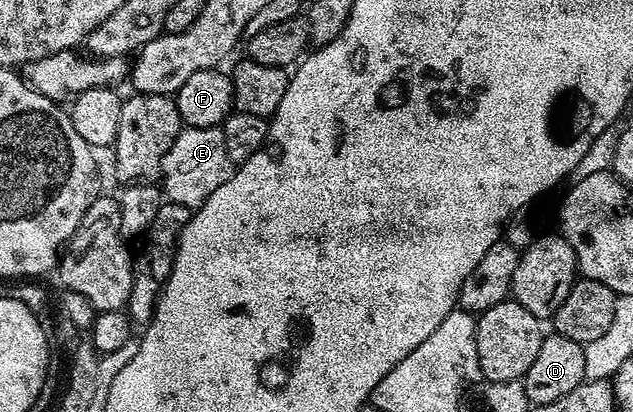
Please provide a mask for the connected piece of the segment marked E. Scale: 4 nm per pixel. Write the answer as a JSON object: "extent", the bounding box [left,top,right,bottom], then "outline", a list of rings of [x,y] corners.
{"extent":[161,126,233,208],"outline":[[[188,126],[180,130],[177,140],[165,152],[161,171],[161,189],[166,201],[185,204],[197,208],[233,173],[233,163],[229,160],[229,152],[225,152],[225,136],[217,126],[209,128],[193,128]]]}

